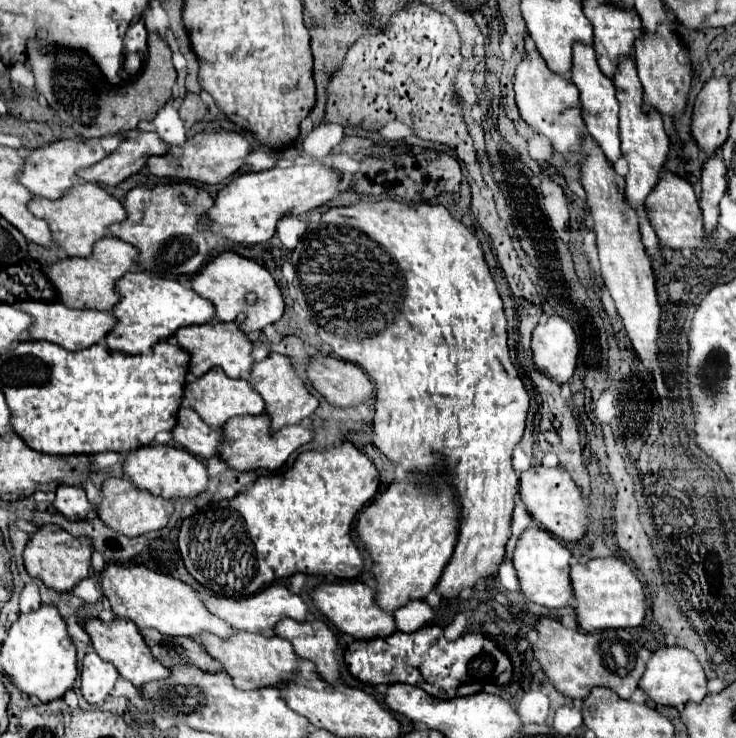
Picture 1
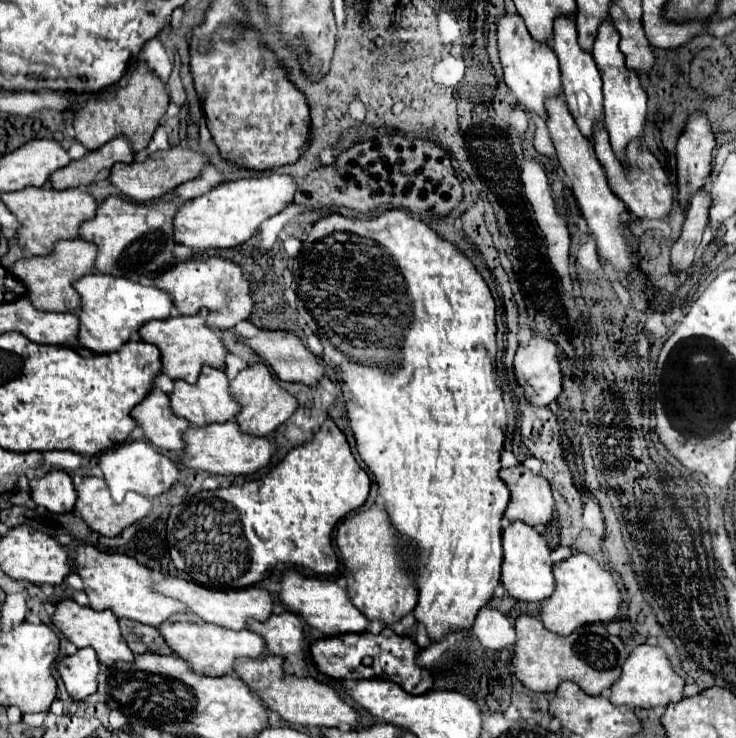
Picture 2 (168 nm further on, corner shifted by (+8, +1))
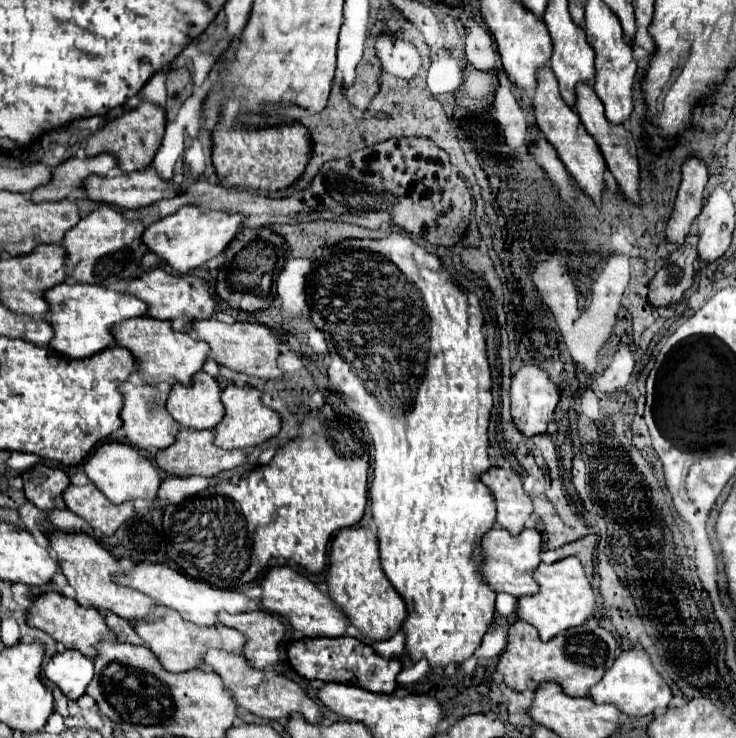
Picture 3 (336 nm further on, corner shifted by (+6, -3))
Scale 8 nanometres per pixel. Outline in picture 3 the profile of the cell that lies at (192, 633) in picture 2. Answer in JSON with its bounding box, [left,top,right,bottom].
[133,606,245,672]

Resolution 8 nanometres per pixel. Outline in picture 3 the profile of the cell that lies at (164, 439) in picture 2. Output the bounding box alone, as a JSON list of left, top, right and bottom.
[119,382,179,452]

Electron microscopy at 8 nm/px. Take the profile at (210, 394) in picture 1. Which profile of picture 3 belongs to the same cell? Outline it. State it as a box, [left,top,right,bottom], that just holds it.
[167,372,225,428]

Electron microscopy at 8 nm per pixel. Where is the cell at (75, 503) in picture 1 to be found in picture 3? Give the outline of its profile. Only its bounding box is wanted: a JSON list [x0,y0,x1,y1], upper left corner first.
[23,464,69,510]

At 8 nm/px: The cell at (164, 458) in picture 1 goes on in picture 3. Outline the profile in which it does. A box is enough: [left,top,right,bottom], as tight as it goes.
[85,442,163,504]

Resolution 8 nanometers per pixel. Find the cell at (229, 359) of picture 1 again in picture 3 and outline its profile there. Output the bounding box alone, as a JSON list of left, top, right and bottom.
[115,318,211,384]

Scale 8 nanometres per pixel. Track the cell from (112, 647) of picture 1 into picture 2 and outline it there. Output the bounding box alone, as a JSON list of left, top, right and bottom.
[51,598,135,666]

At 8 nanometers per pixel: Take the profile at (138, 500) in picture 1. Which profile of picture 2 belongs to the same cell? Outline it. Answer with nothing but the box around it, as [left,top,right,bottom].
[75,478,151,536]

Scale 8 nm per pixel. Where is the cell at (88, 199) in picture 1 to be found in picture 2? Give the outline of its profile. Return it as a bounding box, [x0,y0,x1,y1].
[1,186,97,256]

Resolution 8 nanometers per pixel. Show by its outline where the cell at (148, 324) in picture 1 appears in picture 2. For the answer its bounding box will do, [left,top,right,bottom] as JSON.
[73,274,173,354]

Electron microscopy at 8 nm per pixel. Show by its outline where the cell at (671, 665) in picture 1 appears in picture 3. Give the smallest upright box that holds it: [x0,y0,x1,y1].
[591,648,673,716]

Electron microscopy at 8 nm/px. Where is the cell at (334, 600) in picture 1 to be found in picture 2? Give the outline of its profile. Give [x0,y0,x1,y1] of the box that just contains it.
[279,570,369,636]

